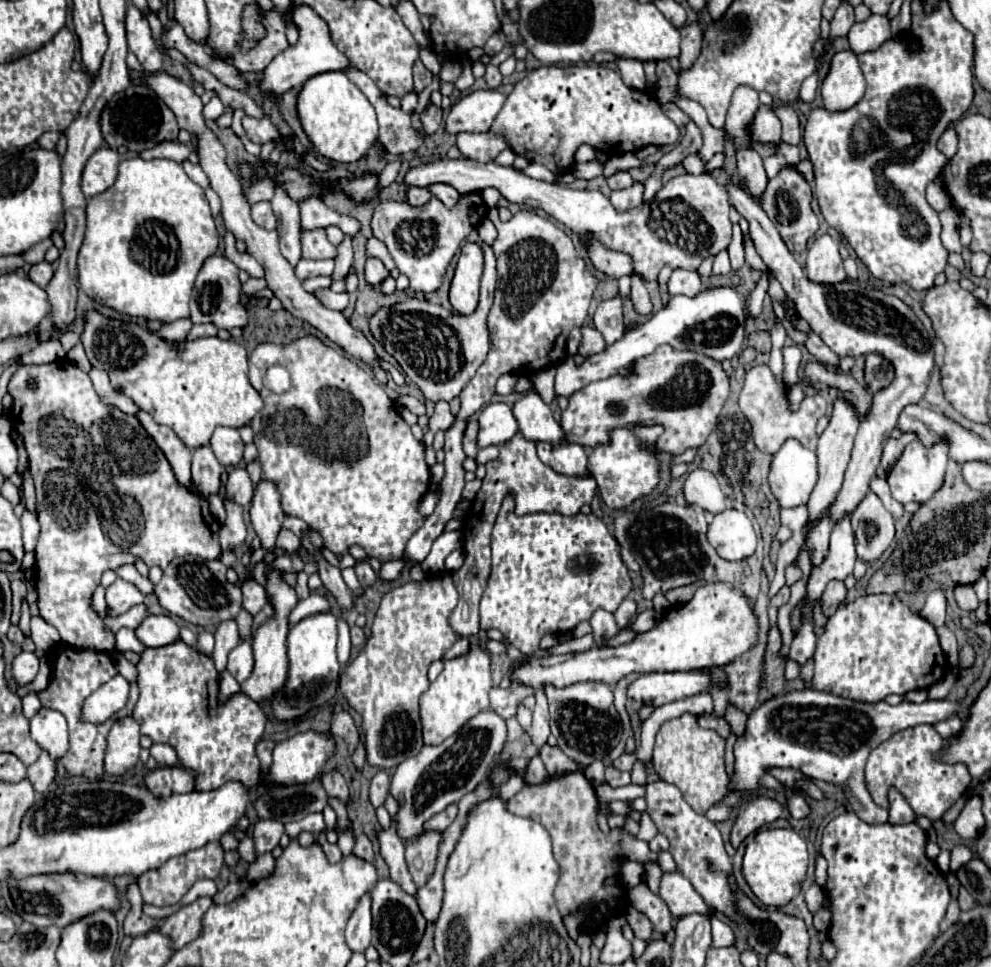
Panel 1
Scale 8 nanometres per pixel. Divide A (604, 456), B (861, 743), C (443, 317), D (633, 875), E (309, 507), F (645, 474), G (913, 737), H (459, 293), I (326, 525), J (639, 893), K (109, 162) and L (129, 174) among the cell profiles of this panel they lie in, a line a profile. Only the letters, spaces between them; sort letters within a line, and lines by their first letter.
A F
B
C
D
E I
G
H
J
K
L

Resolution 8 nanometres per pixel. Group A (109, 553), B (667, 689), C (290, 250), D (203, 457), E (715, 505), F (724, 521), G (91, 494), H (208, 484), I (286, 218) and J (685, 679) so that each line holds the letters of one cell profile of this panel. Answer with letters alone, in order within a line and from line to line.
A G
B J
C I
D H
E
F

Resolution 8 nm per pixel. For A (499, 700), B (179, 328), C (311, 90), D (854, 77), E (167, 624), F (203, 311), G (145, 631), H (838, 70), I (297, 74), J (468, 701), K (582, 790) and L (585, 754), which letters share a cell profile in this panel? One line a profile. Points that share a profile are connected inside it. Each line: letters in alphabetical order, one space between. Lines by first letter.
A
B
C
D H
E G
F
I
J
K
L

